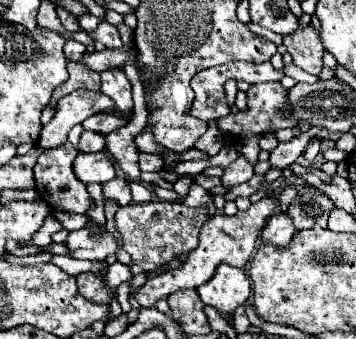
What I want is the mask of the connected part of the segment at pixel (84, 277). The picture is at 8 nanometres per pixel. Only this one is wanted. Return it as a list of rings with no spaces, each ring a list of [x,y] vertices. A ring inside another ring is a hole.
[[[107,270],[83,272],[77,276],[77,288],[79,288],[81,296],[85,296],[91,304],[109,306],[113,302],[113,298],[117,296],[115,290],[109,290],[105,286],[105,274],[107,274]]]

